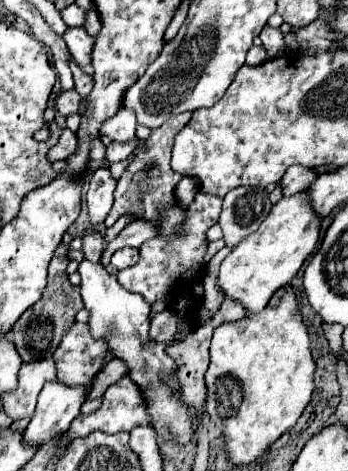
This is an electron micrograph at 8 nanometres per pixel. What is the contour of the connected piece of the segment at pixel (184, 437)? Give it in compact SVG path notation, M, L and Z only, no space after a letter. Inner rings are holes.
M88 260L80 262L78 268L82 276L82 302L90 312L88 326L94 338L108 342L108 350L114 358L122 360L128 368L128 378L142 388L150 420L158 434L158 446L166 440L178 440L178 444L188 444L192 440L192 416L180 400L180 390L170 388L164 378L176 372L176 362L166 354L166 348L174 342L160 344L150 338L150 304L136 292L128 292L118 284L118 278L108 274L102 264L92 264Z

